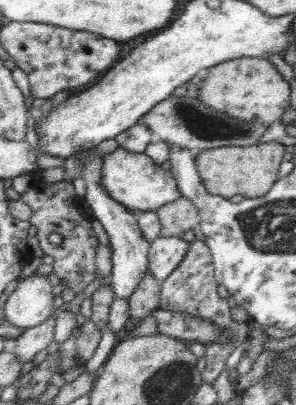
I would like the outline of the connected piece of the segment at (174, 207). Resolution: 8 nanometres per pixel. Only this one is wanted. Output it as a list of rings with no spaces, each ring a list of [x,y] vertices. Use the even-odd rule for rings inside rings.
[[[186,197],[165,203],[156,214],[161,224],[160,236],[163,237],[181,236],[199,225],[198,209]]]

